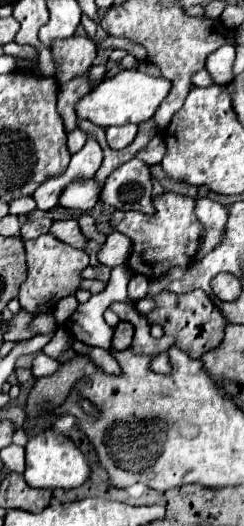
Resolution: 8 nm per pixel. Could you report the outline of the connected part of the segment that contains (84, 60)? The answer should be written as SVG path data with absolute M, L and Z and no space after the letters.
M71 36L71 40L55 40L55 44L51 44L51 52L57 64L55 80L65 84L93 66L97 44L89 36Z

